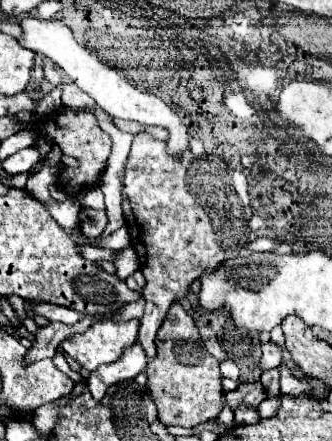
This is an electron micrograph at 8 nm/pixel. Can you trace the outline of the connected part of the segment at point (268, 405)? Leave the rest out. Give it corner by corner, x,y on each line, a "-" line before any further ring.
269,398
269,400
263,400
263,402
257,406
259,418
271,418
271,416
275,416
277,408
279,408
279,398

